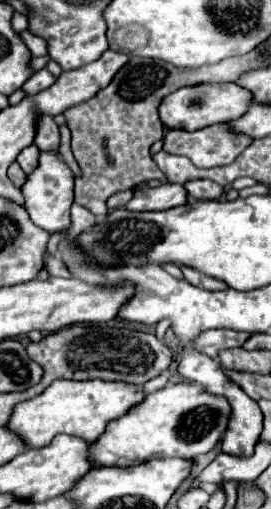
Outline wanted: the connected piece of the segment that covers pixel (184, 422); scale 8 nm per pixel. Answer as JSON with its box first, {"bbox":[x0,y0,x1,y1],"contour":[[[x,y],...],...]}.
{"bbox":[92,384,232,466],"contour":[[[168,384],[158,392],[146,396],[146,400],[134,410],[122,416],[120,420],[112,420],[106,432],[92,444],[92,460],[96,466],[136,466],[154,456],[178,456],[178,458],[196,458],[200,454],[210,452],[216,442],[222,438],[224,430],[228,428],[228,416],[232,408],[222,396],[206,392],[200,384]]]}

